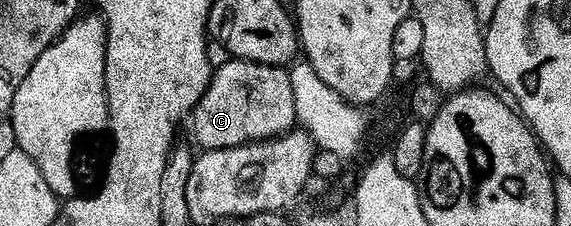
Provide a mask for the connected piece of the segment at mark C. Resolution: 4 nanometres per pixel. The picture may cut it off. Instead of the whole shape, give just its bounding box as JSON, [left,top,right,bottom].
[190,59,297,150]

